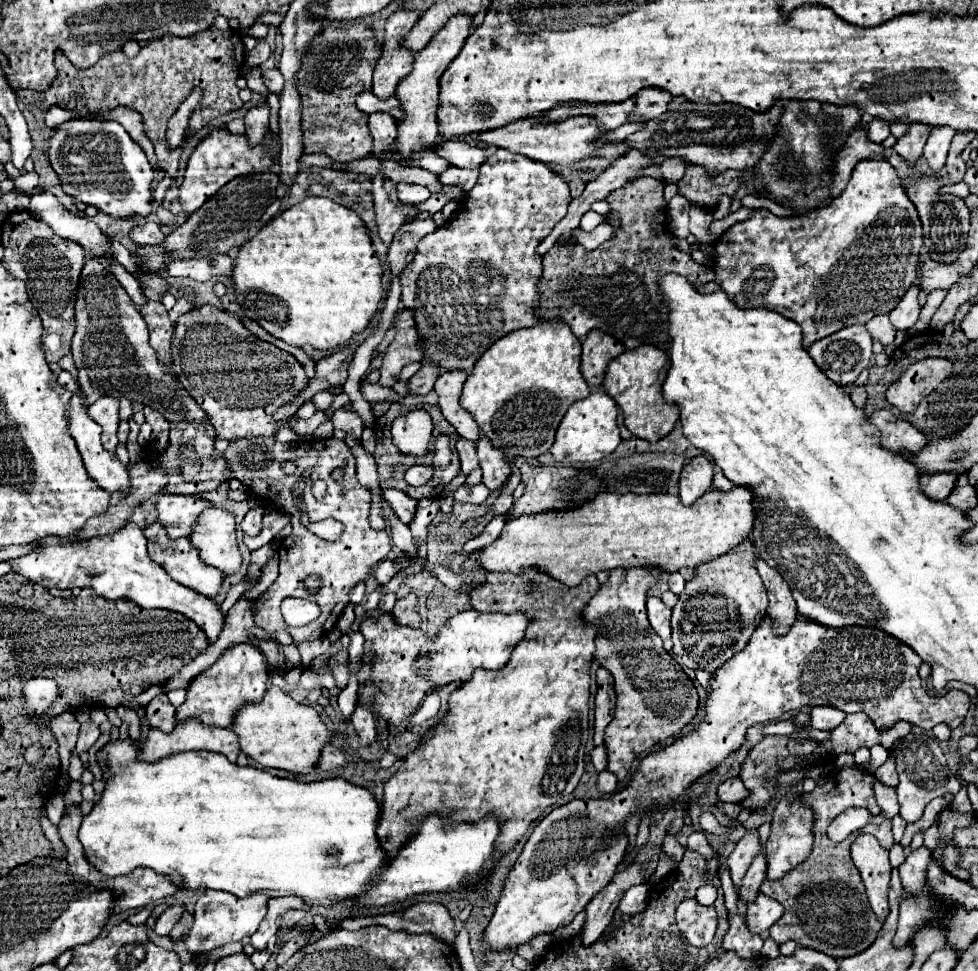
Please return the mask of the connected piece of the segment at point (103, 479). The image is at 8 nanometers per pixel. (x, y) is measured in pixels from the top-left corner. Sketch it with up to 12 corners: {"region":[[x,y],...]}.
{"region":[[86,396],[70,398],[68,426],[88,474],[108,492],[128,492],[126,466],[100,444]]}

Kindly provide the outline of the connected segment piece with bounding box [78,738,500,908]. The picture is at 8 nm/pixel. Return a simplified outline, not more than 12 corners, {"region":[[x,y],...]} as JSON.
{"region":[[98,752],[106,876],[358,908],[460,894],[500,824],[214,752]]}

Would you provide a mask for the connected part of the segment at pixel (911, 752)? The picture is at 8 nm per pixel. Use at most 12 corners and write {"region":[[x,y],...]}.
{"region":[[910,732],[890,756],[900,816],[916,822],[932,798],[956,794],[942,748]]}

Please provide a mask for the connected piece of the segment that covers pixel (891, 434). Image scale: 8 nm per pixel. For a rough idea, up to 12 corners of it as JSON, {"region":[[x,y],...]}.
{"region":[[876,410],[868,422],[880,444],[892,452],[918,452],[926,444],[920,430],[890,410]]}

